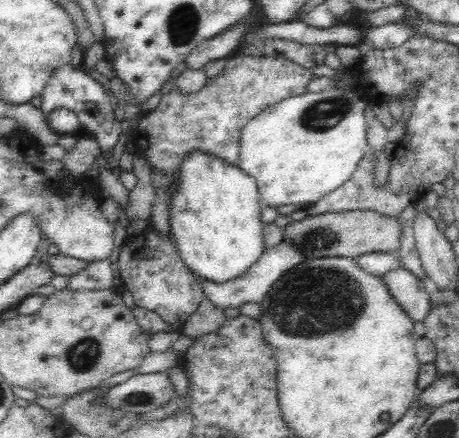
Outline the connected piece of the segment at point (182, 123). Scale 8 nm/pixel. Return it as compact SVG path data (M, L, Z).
M242 53L234 54L227 58L222 72L208 78L200 90L186 94L182 93L178 87L174 87L168 93L163 94L158 106L153 111L145 112L137 120L137 126L129 133L132 147L136 155L146 162L145 168L150 169L152 173L158 170L159 174L170 178L166 193L166 196L170 198L178 188L176 176L180 174L180 168L186 156L204 153L204 155L215 156L228 164L236 164L240 150L239 134L246 123L258 116L262 110L286 98L306 93L306 85L312 80L312 77L314 75L310 69L286 60L282 56L272 58L265 54L261 57Z

